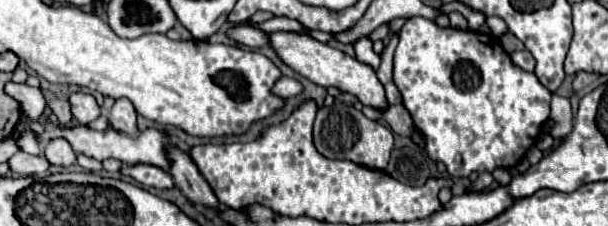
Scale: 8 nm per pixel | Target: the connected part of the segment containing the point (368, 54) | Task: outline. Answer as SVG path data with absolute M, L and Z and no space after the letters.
M363 37L363 39L359 39L353 47L355 47L355 57L361 61L361 63L367 63L367 65L371 65L373 69L377 69L379 67L379 55L373 51L373 47L371 47L373 43L367 39L367 37Z

